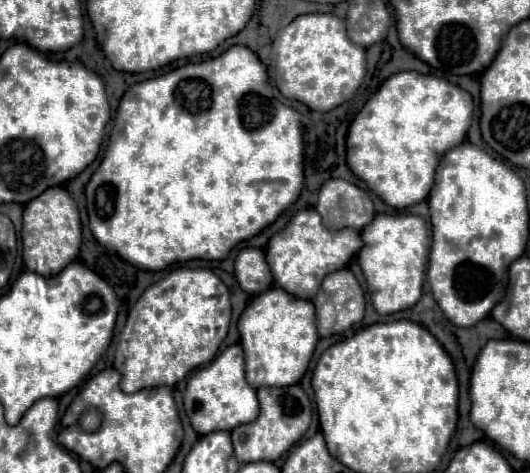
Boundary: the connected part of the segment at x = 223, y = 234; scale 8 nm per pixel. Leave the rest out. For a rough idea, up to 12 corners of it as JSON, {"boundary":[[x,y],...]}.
{"boundary":[[233,45],[129,87],[85,187],[143,271],[221,261],[303,187]]}

